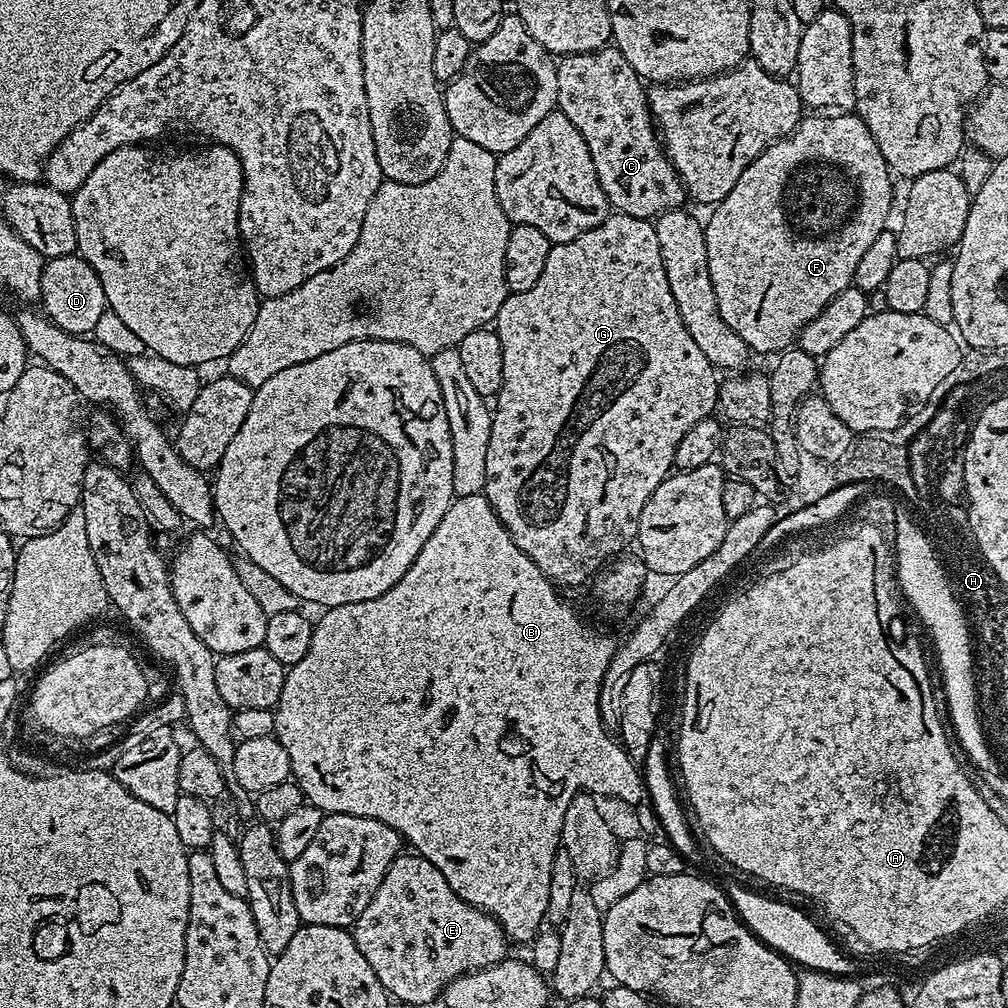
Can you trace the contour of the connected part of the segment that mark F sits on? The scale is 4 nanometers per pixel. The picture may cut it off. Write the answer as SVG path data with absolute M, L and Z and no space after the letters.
M808 114L801 119L799 126L788 136L782 137L778 142L774 142L746 170L742 170L742 178L734 182L734 190L722 198L720 204L711 209L712 217L704 224L704 237L706 238L706 258L710 262L710 282L714 282L714 294L718 298L718 310L746 342L746 346L753 353L772 352L779 354L789 347L799 337L801 330L806 326L806 322L813 320L835 296L842 290L853 287L852 279L854 270L858 270L858 261L862 254L866 254L866 249L886 230L884 224L888 220L888 211L892 208L892 180L893 173L890 171L886 158L878 150L878 142L874 142L874 136L870 130L860 121L860 117L855 114Z

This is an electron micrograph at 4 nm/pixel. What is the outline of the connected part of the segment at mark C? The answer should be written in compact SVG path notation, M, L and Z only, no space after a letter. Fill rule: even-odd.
M605 46L597 52L561 56L556 73L556 108L582 134L609 205L615 211L643 220L652 220L670 208L681 207L686 200L684 183L668 161L668 153L652 123L645 81L624 55L614 46Z

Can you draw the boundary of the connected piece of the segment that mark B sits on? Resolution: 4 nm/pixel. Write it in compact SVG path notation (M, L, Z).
M484 495L456 496L452 505L446 510L446 514L442 514L442 522L438 522L434 534L430 534L430 538L426 538L426 546L422 546L422 550L418 550L418 558L414 558L410 570L406 570L406 574L402 574L402 578L398 578L398 582L394 582L394 586L390 586L390 590L386 590L386 594L378 594L378 598L366 598L366 602L346 602L346 606L334 606L319 613L321 615L320 621L317 619L312 626L310 650L306 650L306 655L302 658L302 662L293 664L287 669L280 701L278 701L274 709L276 713L276 731L274 735L278 742L282 742L286 754L290 754L292 776L296 783L299 784L307 803L320 808L325 814L337 812L338 814L350 814L351 816L361 816L362 818L374 818L378 822L390 826L401 836L403 843L407 847L408 844L412 847L409 849L415 855L426 858L434 867L442 870L442 878L446 878L446 882L450 882L450 890L454 890L454 894L458 894L458 898L462 898L470 906L482 910L486 915L493 916L504 928L504 935L508 937L509 941L516 943L517 940L520 944L526 943L525 945L535 941L536 933L541 931L543 925L540 923L545 923L546 920L547 902L550 901L551 867L554 866L555 852L561 847L560 831L562 830L562 820L565 817L566 806L570 804L570 800L575 795L585 790L594 789L592 787L596 784L596 768L620 768L622 786L618 790L618 796L625 800L626 803L640 806L646 800L646 789L641 769L632 760L632 757L628 755L621 741L609 729L604 727L598 710L602 678L610 666L610 658L616 652L617 641L615 639L612 640L610 633L599 632L594 625L587 624L584 620L579 620L576 617L575 610L559 594L561 595L557 585L548 580L546 574L542 574L542 570L538 570L538 566L534 566L532 559L526 554L522 554L522 550L514 542L512 535L508 533L508 528L502 526L498 514L492 509L490 502Z

